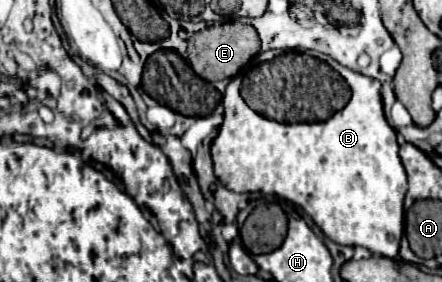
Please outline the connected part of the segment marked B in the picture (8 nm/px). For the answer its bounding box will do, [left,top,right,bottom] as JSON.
[210,54,406,258]

